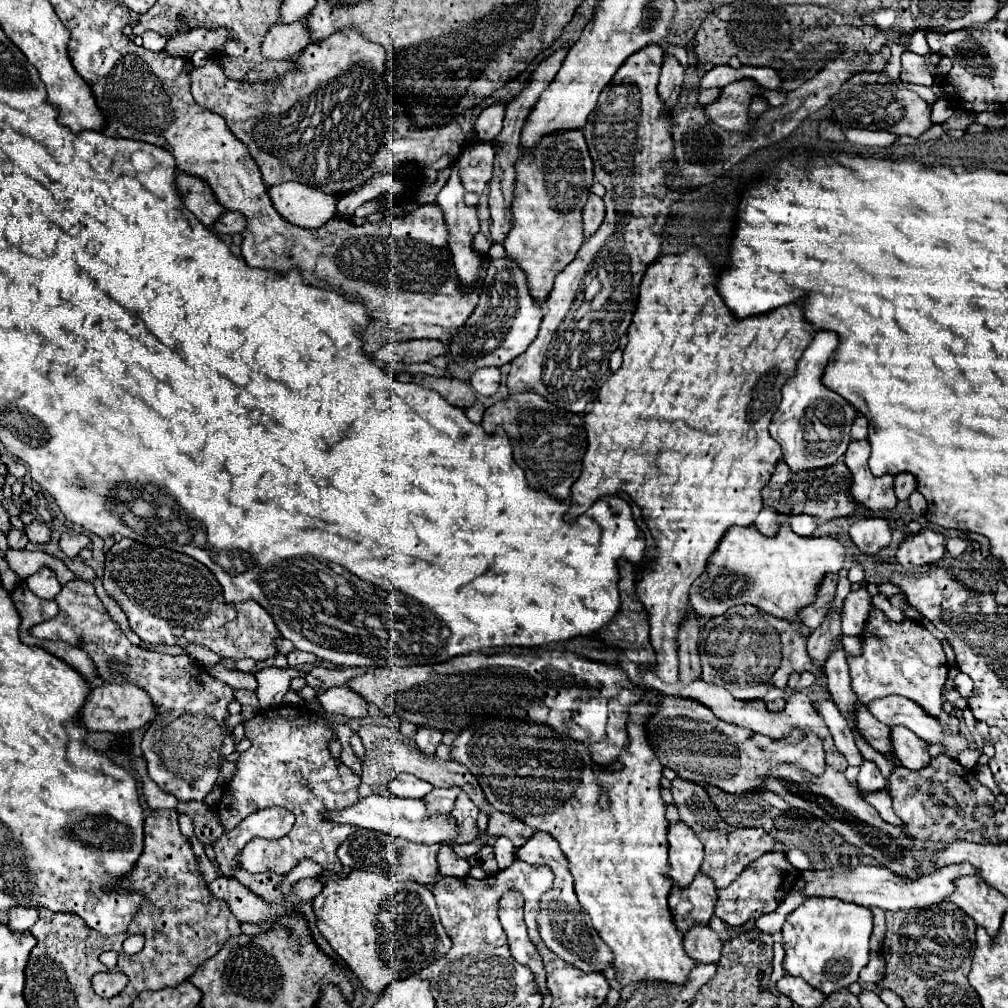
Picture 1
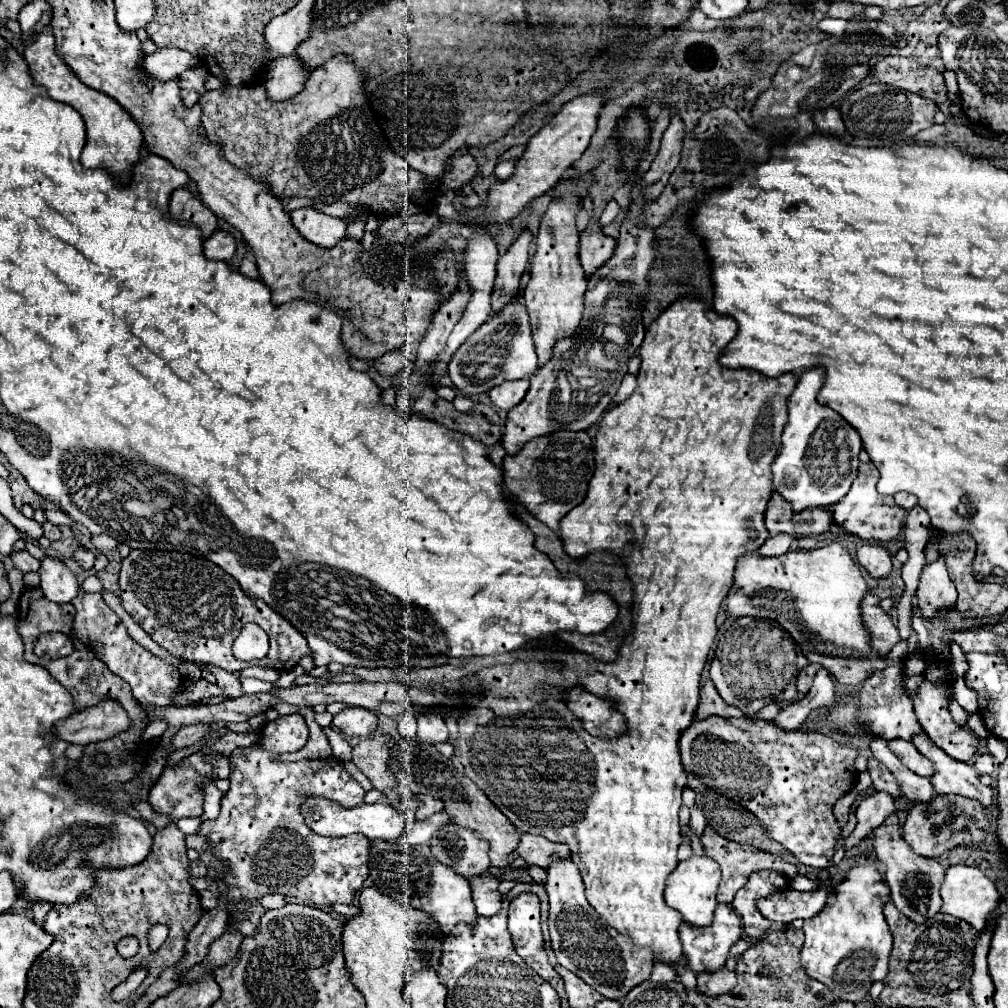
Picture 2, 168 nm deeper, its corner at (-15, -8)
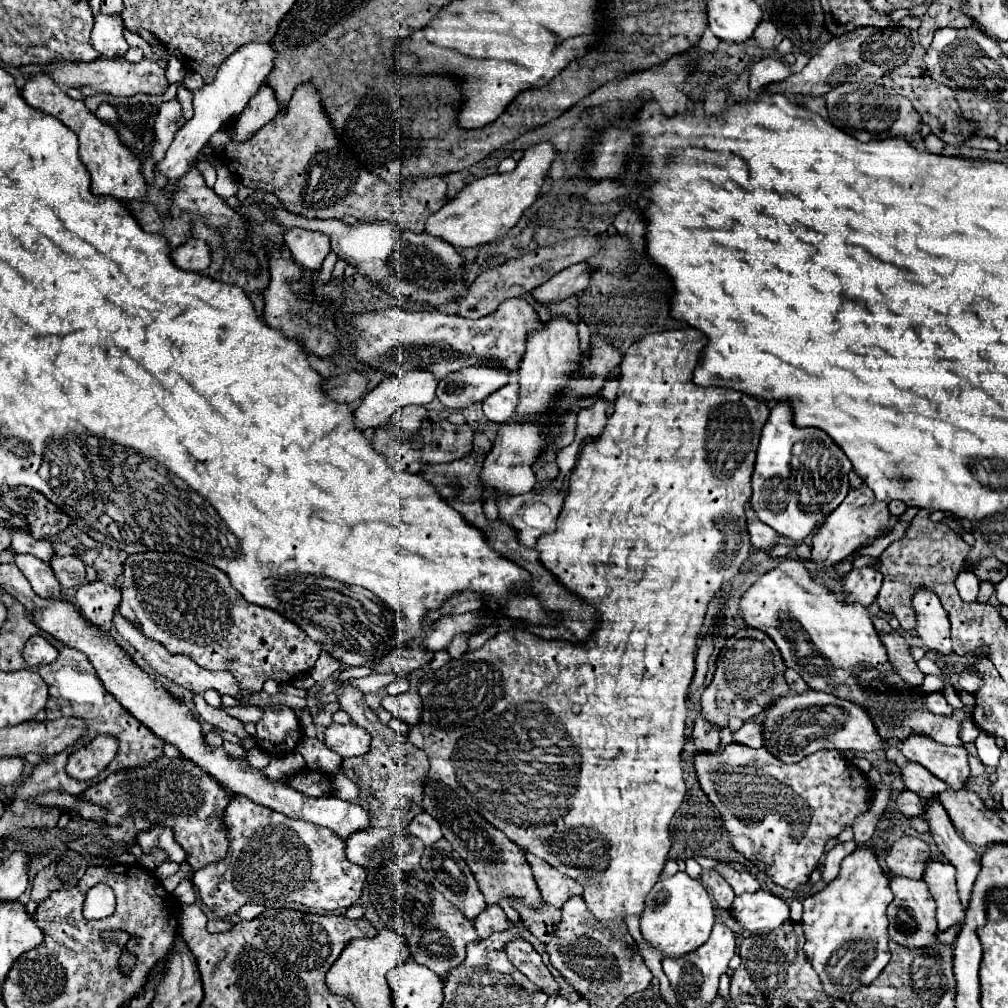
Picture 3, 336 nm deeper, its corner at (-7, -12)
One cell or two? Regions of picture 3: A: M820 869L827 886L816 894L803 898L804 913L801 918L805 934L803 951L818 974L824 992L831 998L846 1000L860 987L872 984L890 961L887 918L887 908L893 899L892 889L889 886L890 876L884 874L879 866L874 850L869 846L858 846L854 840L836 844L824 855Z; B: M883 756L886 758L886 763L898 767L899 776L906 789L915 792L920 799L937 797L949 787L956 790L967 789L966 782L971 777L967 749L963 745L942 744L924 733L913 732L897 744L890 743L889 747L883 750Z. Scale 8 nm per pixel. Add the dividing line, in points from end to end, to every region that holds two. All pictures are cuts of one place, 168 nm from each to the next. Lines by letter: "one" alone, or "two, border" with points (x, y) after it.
A: two, border (859, 847), (840, 864), (837, 874), (827, 883)
B: two, border (897, 744), (896, 746), (906, 757), (923, 765), (949, 786)

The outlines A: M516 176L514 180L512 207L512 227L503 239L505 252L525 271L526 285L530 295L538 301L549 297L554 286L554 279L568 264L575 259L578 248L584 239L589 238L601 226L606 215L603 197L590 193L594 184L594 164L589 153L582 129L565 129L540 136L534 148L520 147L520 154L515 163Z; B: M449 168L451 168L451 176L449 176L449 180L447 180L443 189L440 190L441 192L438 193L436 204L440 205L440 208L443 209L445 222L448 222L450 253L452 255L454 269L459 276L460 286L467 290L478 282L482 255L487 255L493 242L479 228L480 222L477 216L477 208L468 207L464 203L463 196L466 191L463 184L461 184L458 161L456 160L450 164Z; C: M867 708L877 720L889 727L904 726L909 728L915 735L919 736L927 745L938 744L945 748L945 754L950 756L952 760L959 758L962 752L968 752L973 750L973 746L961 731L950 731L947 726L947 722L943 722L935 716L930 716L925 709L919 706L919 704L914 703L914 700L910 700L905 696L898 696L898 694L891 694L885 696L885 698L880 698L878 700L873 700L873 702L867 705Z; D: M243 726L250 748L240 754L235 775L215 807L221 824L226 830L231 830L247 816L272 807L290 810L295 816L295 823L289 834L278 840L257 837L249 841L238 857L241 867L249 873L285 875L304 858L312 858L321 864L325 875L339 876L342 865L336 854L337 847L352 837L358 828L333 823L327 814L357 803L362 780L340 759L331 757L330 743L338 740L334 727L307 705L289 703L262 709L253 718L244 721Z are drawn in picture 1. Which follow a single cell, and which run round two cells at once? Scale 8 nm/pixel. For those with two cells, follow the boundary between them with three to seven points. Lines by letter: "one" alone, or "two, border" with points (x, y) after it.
A: two, border (589, 192), (581, 209), (584, 238)
B: two, border (480, 230), (472, 238), (471, 246), (481, 255)
C: one
D: one

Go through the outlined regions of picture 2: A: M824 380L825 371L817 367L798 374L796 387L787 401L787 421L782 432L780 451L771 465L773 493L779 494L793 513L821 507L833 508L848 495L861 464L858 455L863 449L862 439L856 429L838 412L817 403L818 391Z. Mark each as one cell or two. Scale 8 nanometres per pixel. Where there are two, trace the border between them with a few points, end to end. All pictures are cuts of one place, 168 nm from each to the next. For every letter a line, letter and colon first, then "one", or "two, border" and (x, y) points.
A: one

